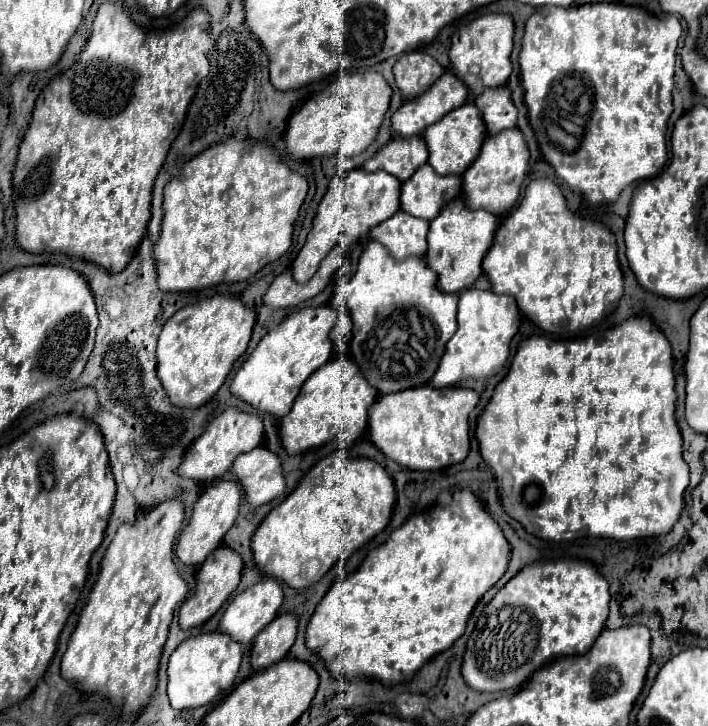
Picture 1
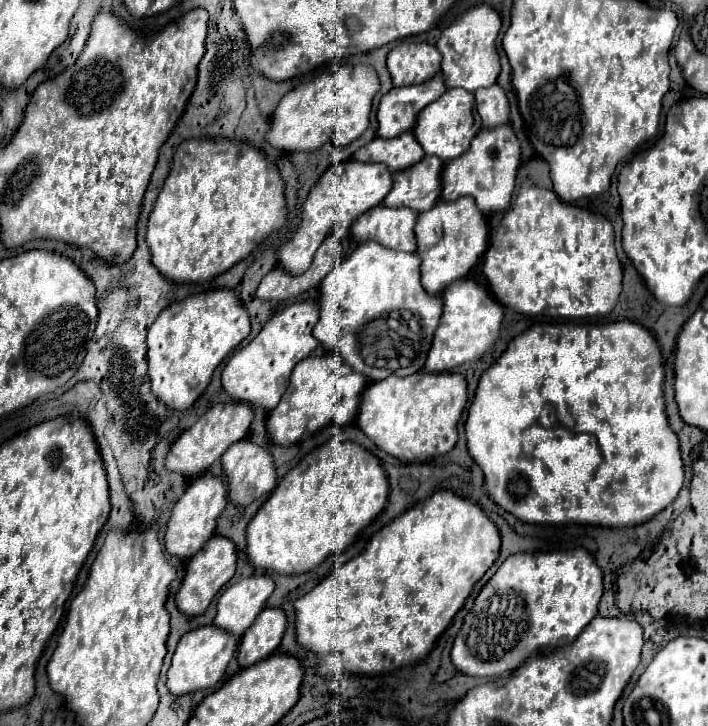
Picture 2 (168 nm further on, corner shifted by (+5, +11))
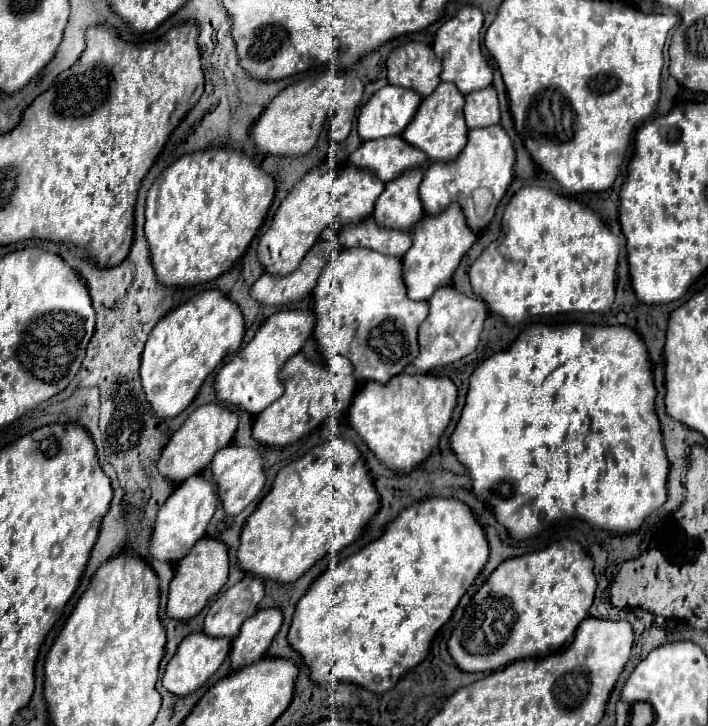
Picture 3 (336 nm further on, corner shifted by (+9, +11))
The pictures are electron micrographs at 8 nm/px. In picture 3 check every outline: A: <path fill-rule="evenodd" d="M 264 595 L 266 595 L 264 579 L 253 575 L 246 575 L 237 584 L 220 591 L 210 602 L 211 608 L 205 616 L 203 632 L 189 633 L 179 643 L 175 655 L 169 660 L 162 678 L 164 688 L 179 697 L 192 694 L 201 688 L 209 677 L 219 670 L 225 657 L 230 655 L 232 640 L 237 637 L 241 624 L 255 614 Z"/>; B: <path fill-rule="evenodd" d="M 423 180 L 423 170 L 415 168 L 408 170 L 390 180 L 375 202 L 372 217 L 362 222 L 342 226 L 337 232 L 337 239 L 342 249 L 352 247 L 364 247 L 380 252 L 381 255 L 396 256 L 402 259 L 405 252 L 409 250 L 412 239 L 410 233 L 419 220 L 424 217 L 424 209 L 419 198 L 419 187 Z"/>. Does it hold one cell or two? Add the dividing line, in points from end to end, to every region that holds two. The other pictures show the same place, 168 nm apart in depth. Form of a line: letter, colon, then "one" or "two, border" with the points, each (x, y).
A: two, border (203, 632), (209, 635), (227, 637), (231, 641)
B: two, border (372, 216), (378, 225), (410, 232)

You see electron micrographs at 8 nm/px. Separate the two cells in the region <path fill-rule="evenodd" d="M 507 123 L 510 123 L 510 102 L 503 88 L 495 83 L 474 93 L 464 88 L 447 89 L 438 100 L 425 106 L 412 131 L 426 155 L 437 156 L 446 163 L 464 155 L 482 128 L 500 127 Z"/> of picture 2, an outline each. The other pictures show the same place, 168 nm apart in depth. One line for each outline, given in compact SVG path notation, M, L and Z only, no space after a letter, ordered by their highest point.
M499 84L476 90L474 99L478 117L482 120L482 128L500 127L510 123L510 102Z
M450 88L438 100L425 106L412 131L426 155L437 156L437 159L446 163L468 151L474 136L482 129L482 120L478 117L475 105L474 93L464 88Z

